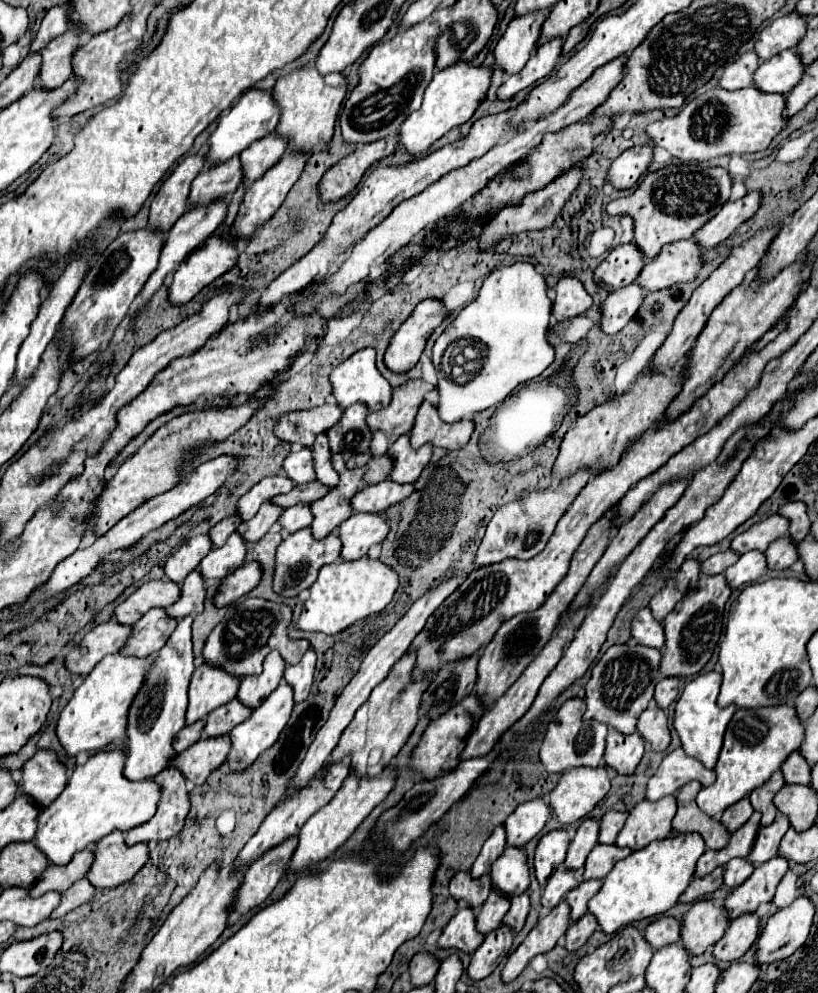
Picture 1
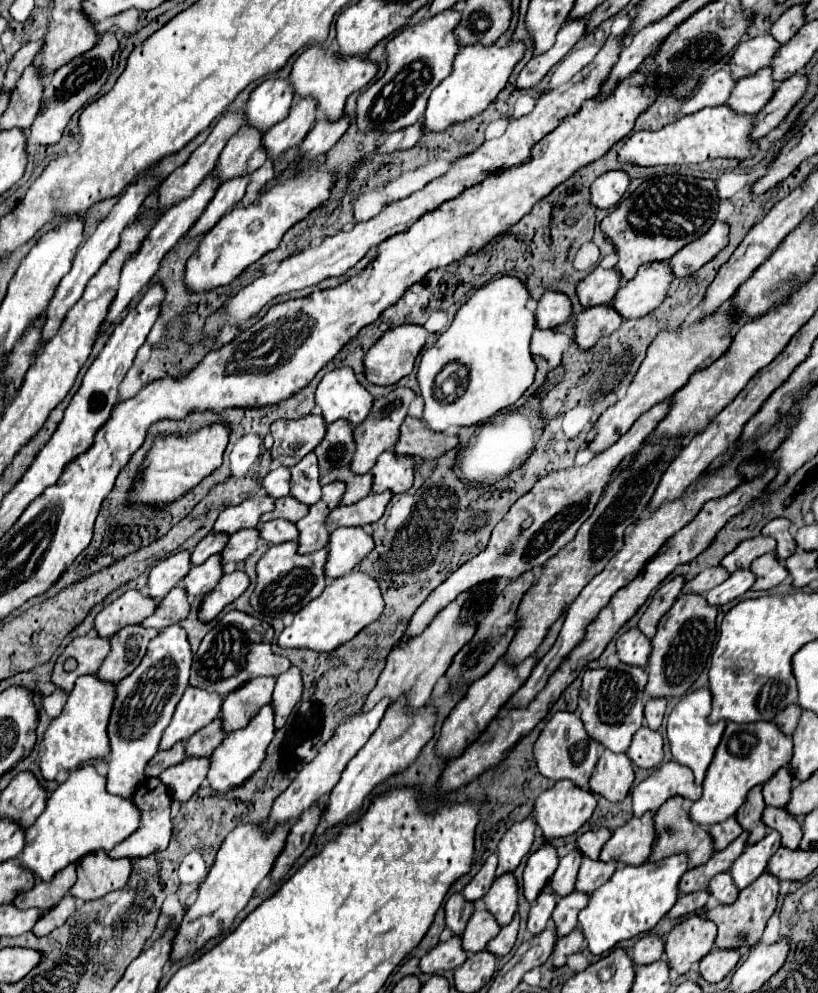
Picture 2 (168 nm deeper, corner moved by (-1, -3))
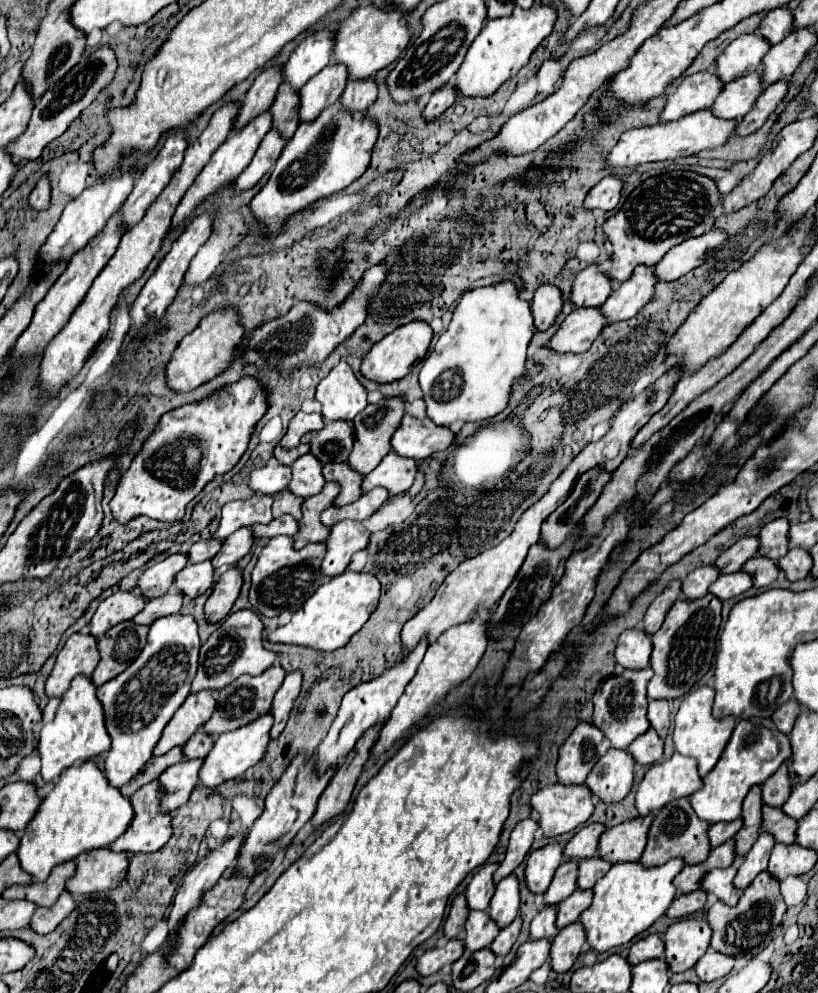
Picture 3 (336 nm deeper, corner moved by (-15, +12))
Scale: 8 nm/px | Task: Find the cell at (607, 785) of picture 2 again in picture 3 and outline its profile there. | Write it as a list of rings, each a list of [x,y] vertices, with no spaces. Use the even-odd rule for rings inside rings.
[[[608,749],[586,777],[586,787],[598,795],[602,803],[622,801],[634,781],[634,759],[622,749]]]

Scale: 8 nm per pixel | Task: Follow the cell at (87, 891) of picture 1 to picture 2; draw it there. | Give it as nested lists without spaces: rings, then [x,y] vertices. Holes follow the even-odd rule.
[[[68,894],[68,896],[64,896],[64,898],[60,900],[58,906],[54,906],[50,912],[46,912],[46,914],[36,922],[36,926],[32,928],[32,932],[34,932],[36,936],[46,936],[46,934],[50,934],[54,928],[60,928],[60,926],[72,916],[74,910],[76,910],[76,898]]]

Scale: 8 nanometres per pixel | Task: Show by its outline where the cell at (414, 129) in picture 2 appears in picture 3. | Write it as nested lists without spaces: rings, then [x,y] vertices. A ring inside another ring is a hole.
[[[444,85],[440,87],[428,101],[426,109],[424,109],[424,117],[426,119],[434,119],[440,117],[452,103],[456,101],[456,87],[454,85]]]

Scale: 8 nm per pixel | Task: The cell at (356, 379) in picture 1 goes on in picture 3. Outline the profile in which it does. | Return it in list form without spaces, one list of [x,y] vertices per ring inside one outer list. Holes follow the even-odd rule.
[[[338,363],[316,387],[316,401],[322,405],[320,415],[324,417],[324,421],[352,421],[360,411],[364,411],[364,407],[368,405],[366,401],[366,389],[356,381],[352,369],[348,363]]]

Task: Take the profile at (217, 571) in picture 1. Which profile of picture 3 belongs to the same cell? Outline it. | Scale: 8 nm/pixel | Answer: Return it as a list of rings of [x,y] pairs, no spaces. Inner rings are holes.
[[[202,561],[196,565],[186,565],[174,581],[174,587],[184,593],[186,597],[194,599],[198,595],[202,595],[206,589],[212,587],[212,575],[214,575],[214,567],[210,561]]]

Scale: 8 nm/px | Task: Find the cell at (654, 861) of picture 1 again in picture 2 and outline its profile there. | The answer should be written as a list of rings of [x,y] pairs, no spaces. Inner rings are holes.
[[[674,854],[666,860],[644,862],[640,866],[620,864],[612,878],[602,888],[594,890],[594,894],[590,894],[588,906],[578,916],[578,928],[584,932],[590,952],[610,952],[620,940],[628,940],[652,930],[678,900],[678,882],[688,866],[686,854]]]

